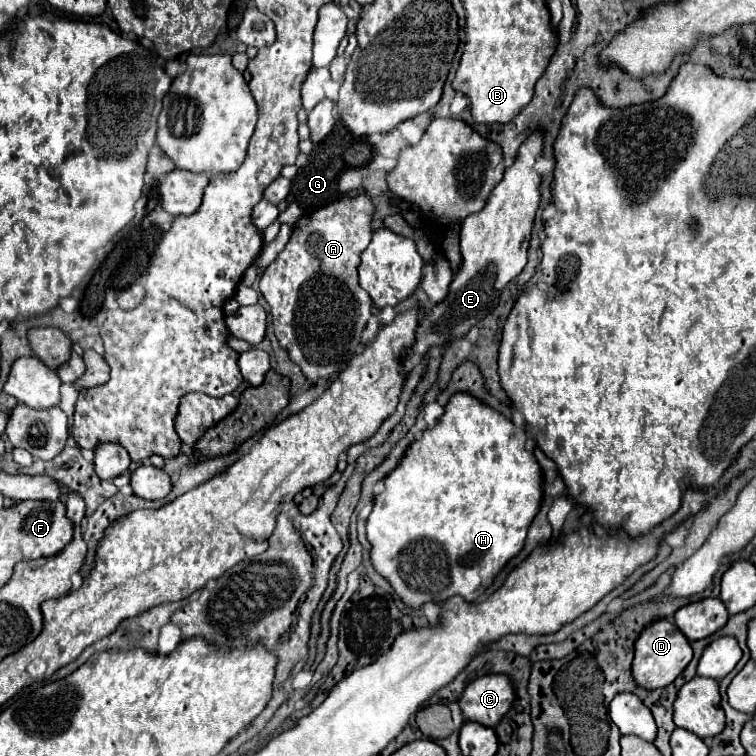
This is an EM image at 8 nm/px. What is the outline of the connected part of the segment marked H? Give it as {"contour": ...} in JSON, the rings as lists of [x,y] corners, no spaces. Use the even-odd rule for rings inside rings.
{"contour":[[[454,393],[448,401],[448,405],[444,407],[444,415],[440,417],[440,421],[434,427],[428,427],[422,433],[422,439],[414,441],[408,451],[404,453],[400,465],[384,479],[384,491],[374,499],[374,509],[366,521],[366,531],[368,531],[368,541],[372,543],[372,563],[374,569],[386,577],[394,591],[402,597],[402,601],[410,607],[420,607],[426,601],[434,601],[434,603],[442,603],[446,599],[450,599],[452,595],[460,595],[466,601],[476,601],[486,587],[492,583],[494,575],[512,559],[516,557],[522,547],[524,547],[524,539],[528,533],[528,527],[532,523],[532,519],[536,517],[536,513],[540,511],[540,503],[542,503],[542,469],[540,463],[536,461],[534,453],[526,451],[526,431],[518,429],[510,419],[506,419],[500,411],[492,409],[490,405],[482,405],[480,399],[476,401],[476,397],[468,397],[470,393]]]}

